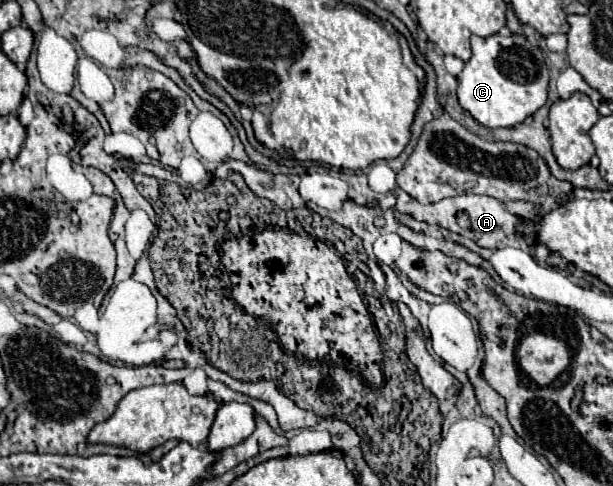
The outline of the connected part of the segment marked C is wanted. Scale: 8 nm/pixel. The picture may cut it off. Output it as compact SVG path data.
M471 35L473 55L465 63L457 87L459 105L483 127L499 129L513 127L531 117L547 101L549 69L537 45L531 45L523 35L491 37Z

